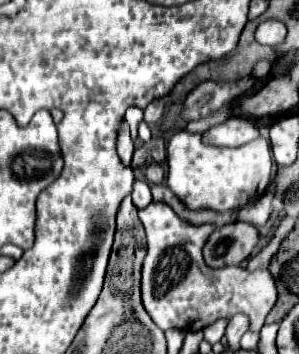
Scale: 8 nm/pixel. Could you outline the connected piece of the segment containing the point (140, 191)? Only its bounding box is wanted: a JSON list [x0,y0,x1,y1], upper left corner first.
[132,183,152,209]

